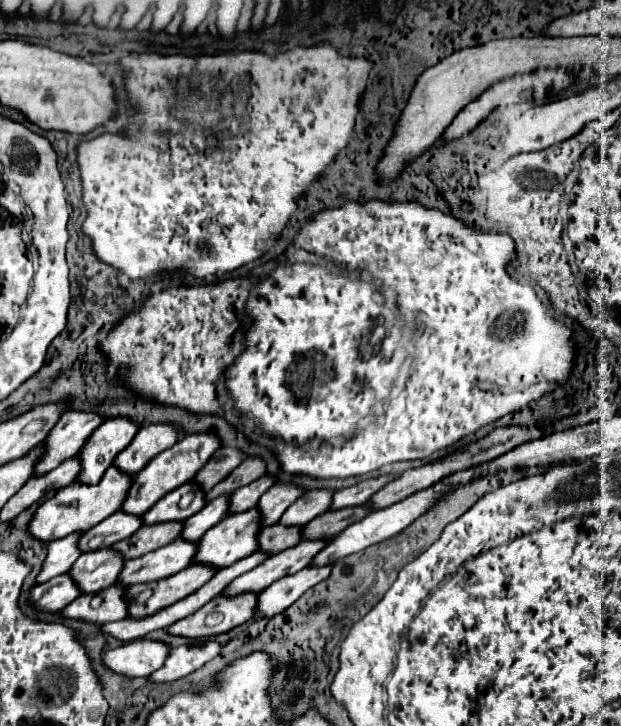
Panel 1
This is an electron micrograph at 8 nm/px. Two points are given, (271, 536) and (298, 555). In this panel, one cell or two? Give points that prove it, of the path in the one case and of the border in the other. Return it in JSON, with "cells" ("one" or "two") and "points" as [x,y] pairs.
{"cells":"two","points":[[272,555],[276,554],[277,552],[282,552],[287,548],[297,546],[297,544],[300,544],[301,540],[304,539]]}

